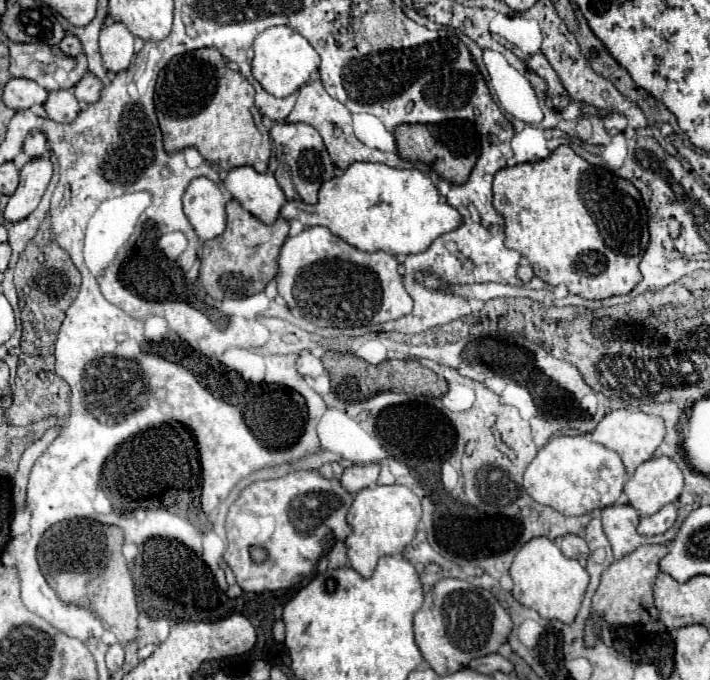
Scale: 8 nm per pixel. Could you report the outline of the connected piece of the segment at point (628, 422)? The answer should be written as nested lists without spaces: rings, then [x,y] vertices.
[[[619,409],[619,411],[611,411],[607,417],[603,417],[603,421],[595,427],[591,437],[593,437],[593,441],[617,451],[625,463],[627,473],[633,473],[641,463],[649,461],[653,457],[655,449],[661,445],[661,441],[665,437],[665,423],[661,417],[649,415],[649,413]]]

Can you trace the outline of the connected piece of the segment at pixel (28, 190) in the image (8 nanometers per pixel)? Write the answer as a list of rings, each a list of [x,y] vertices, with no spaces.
[[[35,157],[25,163],[21,169],[21,181],[17,191],[11,195],[5,219],[7,221],[21,221],[25,219],[33,209],[37,209],[41,195],[45,193],[49,181],[53,175],[53,165],[49,157]]]

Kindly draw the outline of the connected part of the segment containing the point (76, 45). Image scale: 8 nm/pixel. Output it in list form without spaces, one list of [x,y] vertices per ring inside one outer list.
[[[67,33],[67,35],[63,37],[63,41],[59,43],[59,47],[61,47],[61,51],[63,51],[65,55],[69,55],[69,57],[75,57],[75,55],[81,53],[81,41],[79,41],[75,35],[71,35],[71,33]]]

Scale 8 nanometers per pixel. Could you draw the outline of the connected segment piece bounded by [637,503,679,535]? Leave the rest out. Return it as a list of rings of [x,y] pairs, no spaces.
[[[669,503],[669,505],[665,505],[661,511],[657,511],[655,515],[641,517],[641,523],[639,523],[637,531],[639,531],[641,535],[657,535],[657,533],[665,533],[667,529],[673,527],[677,515],[679,515],[677,505]]]

